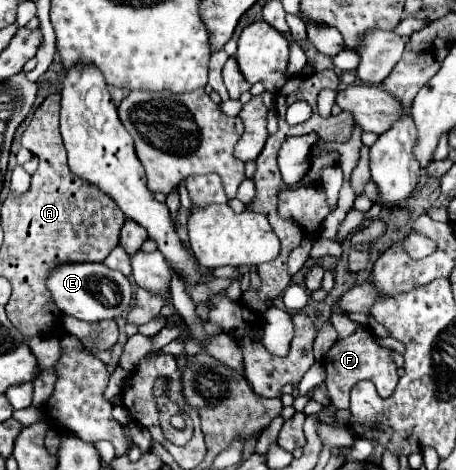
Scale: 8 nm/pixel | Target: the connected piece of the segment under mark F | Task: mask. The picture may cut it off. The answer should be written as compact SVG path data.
M359 329L357 333L353 333L351 337L339 339L329 353L323 359L323 367L327 371L327 393L329 393L329 403L335 405L337 409L349 409L349 391L357 381L373 381L377 393L387 399L393 395L395 387L397 387L397 365L391 359L389 349L381 347L375 343L375 335L369 329Z

